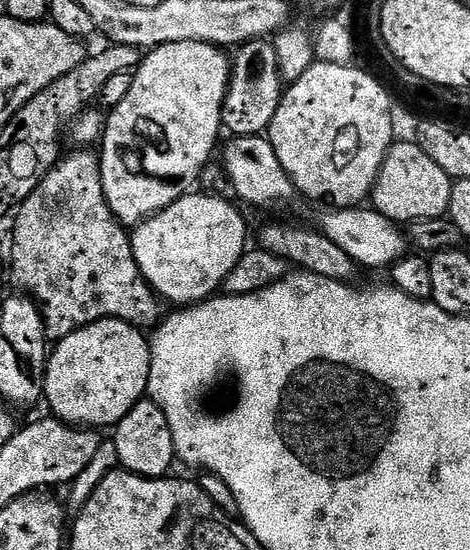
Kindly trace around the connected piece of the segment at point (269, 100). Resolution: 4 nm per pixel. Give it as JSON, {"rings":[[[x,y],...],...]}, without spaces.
{"rings":[[[269,39],[251,40],[249,44],[243,44],[237,49],[238,57],[235,55],[232,60],[232,71],[230,74],[230,88],[226,91],[226,101],[222,107],[222,123],[225,131],[231,137],[260,136],[269,129],[272,118],[278,109],[278,103],[282,101],[284,81],[280,74],[278,55],[273,43]]]}

